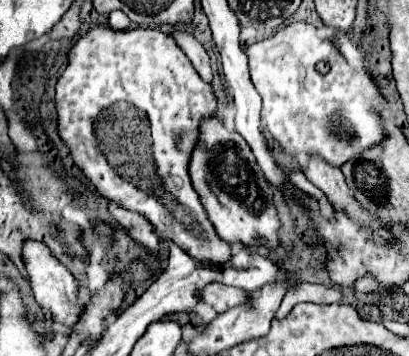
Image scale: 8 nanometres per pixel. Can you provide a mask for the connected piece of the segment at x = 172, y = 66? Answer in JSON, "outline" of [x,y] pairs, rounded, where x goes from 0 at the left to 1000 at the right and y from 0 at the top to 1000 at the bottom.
{"outline":[[[367,76],[308,87],[220,81],[166,143],[166,188],[137,233],[137,306],[147,385],[161,396],[186,463],[249,553],[352,598],[391,666],[425,666],[484,733],[553,733],[562,688],[533,677],[455,486],[465,419],[484,396],[484,351],[494,329],[523,317],[528,272],[518,239],[484,211],[425,104]]]}

